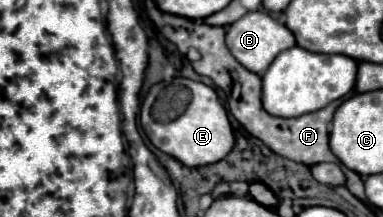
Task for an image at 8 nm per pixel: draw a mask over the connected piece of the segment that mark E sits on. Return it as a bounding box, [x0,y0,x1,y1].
[139,78,235,168]

